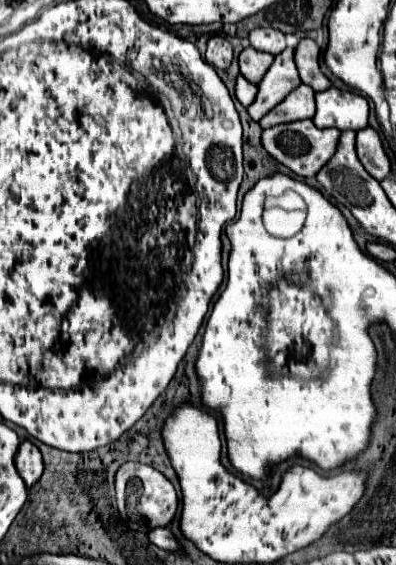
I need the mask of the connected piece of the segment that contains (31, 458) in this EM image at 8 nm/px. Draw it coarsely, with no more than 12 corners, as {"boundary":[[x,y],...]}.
{"boundary":[[28,439],[16,451],[16,469],[28,487],[44,471],[38,447]]}

